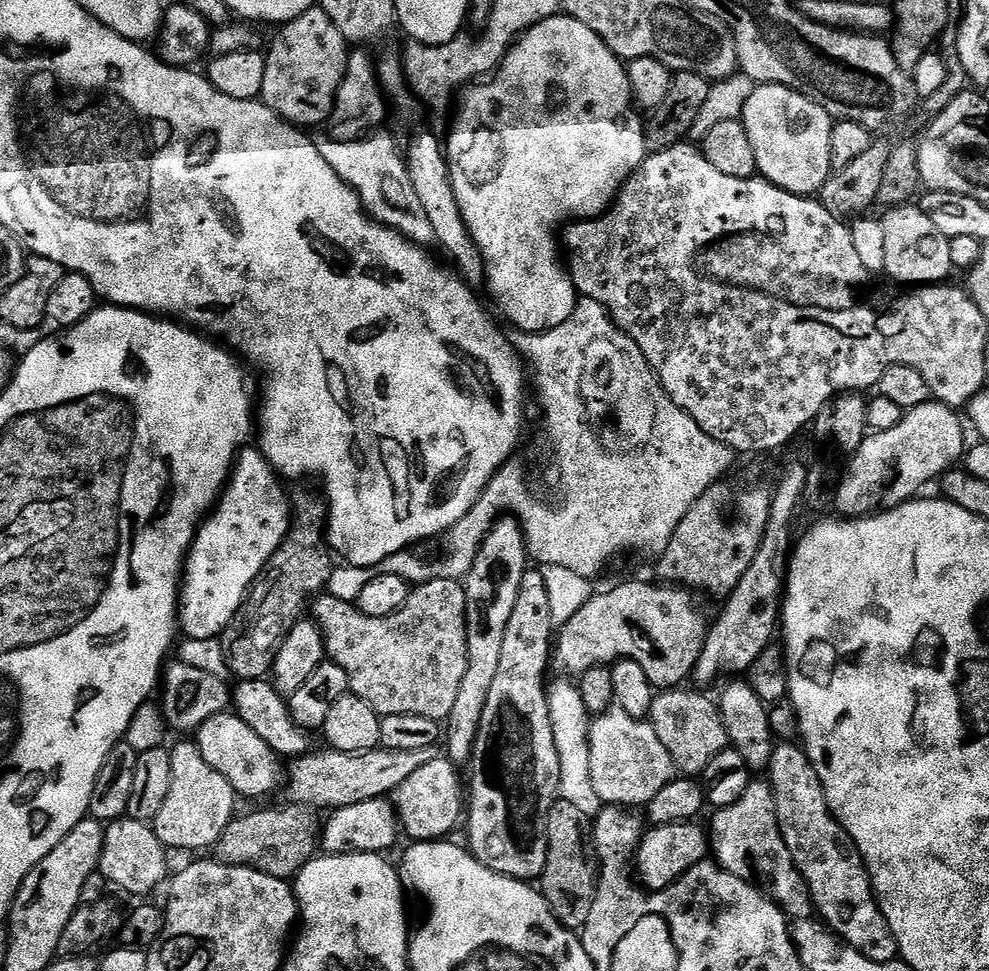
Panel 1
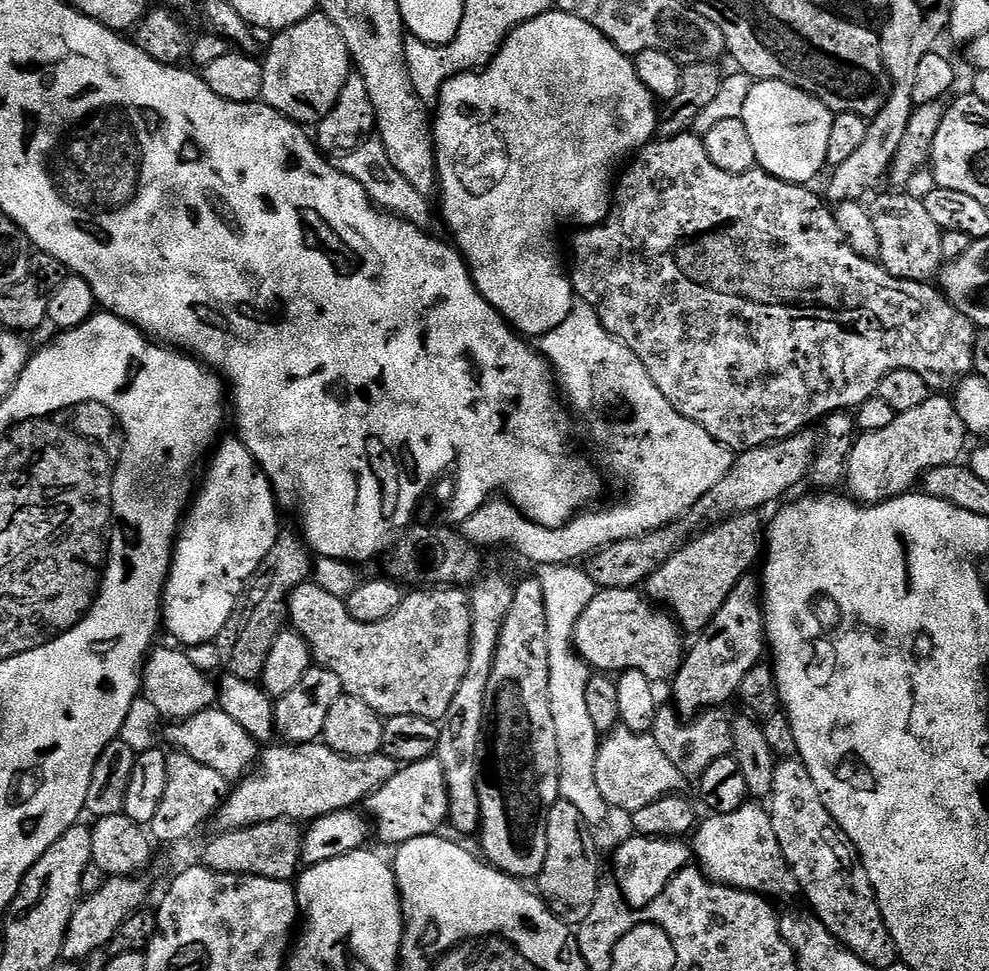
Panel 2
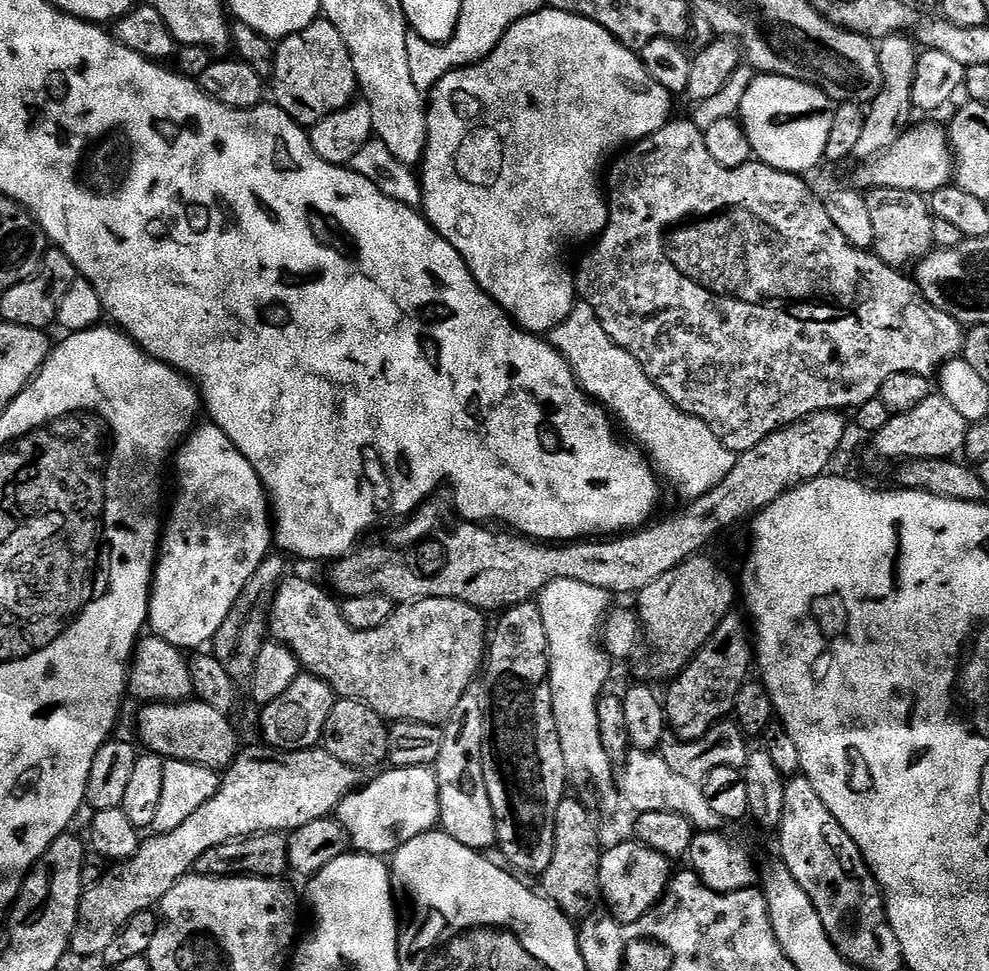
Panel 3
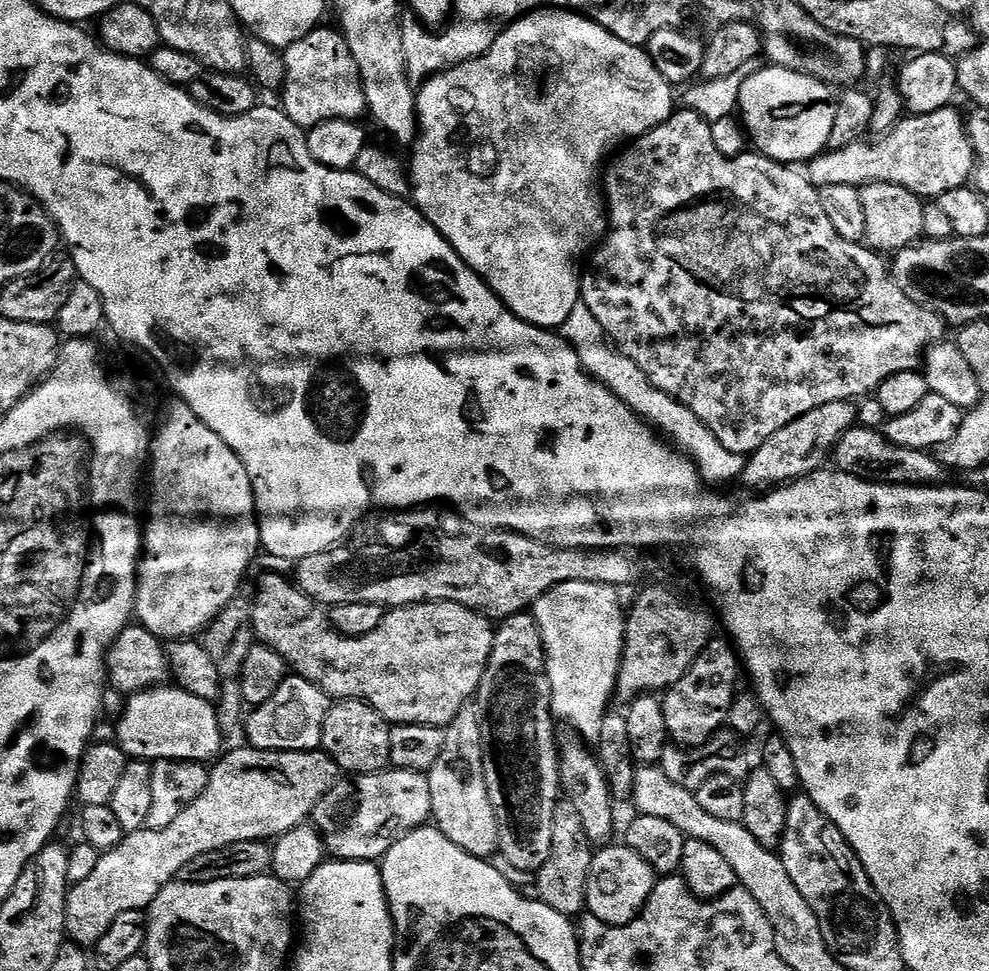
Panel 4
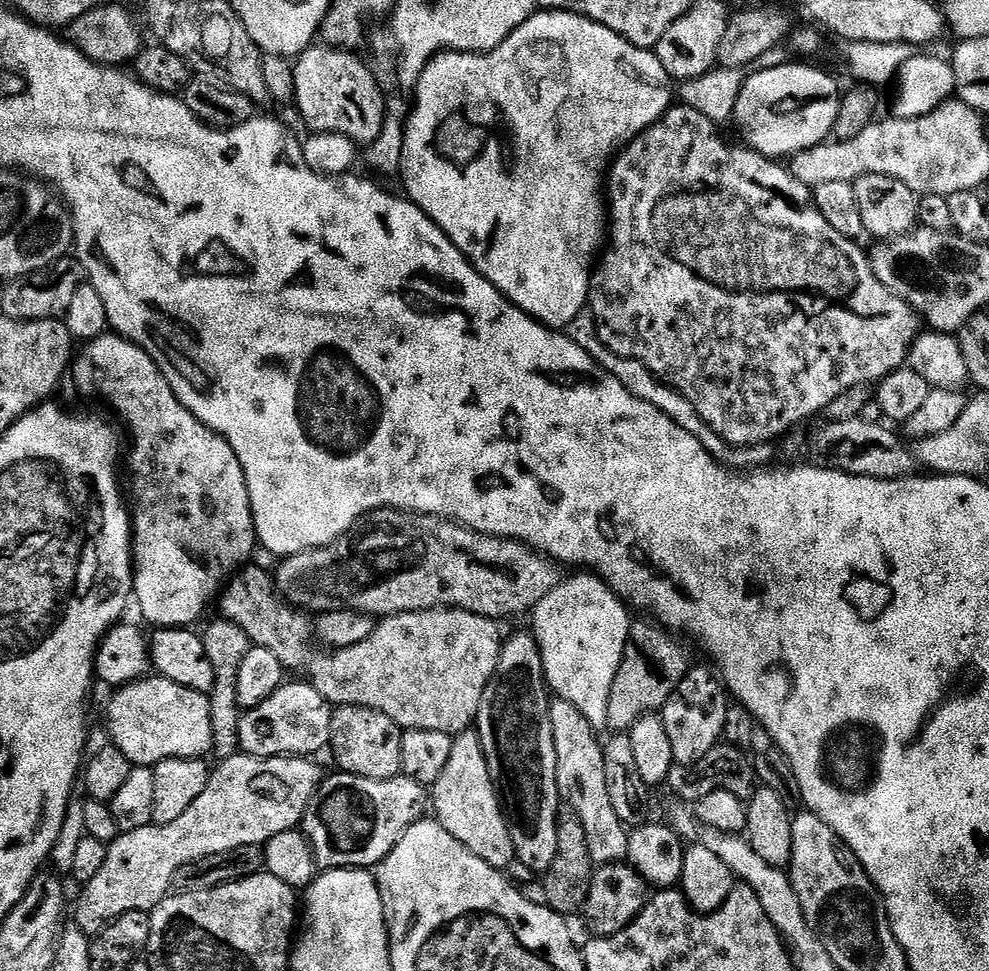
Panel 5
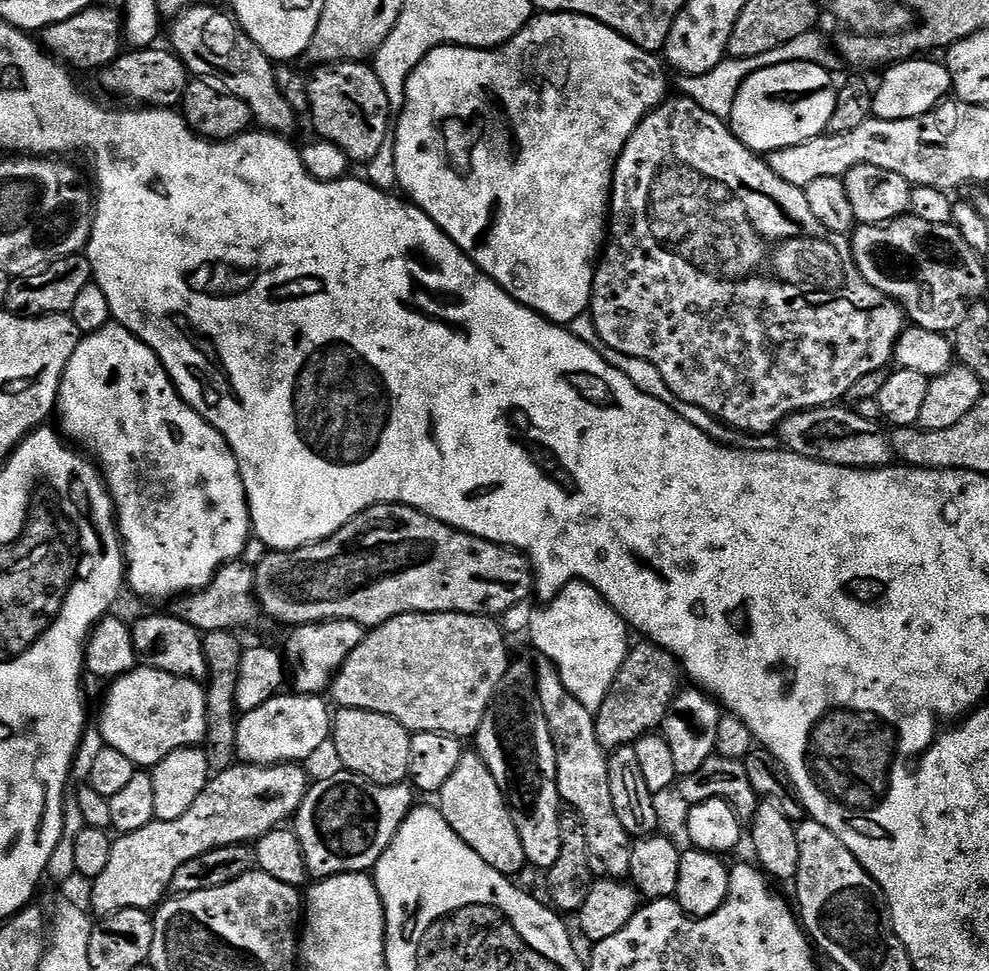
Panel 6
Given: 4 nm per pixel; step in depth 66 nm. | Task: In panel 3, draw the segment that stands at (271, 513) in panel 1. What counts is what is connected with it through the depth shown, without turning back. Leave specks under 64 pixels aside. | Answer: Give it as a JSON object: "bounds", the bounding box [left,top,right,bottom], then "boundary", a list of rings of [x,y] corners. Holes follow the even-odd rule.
{"bounds":[146,422,274,650],"boundary":[[[205,422],[201,428],[200,425],[193,427],[192,431],[188,433],[186,439],[179,445],[178,451],[175,453],[174,468],[175,464],[176,497],[172,500],[172,509],[168,512],[168,520],[166,512],[166,523],[162,528],[158,559],[152,573],[152,597],[148,600],[148,618],[146,624],[150,629],[151,635],[170,642],[170,646],[181,650],[189,650],[188,648],[200,650],[203,649],[200,648],[203,644],[209,643],[211,645],[215,641],[218,630],[222,630],[222,622],[226,622],[226,618],[230,614],[232,607],[238,602],[242,590],[246,590],[246,582],[250,582],[250,578],[254,578],[254,570],[258,570],[258,566],[263,562],[264,557],[269,555],[270,549],[274,544],[274,524],[270,519],[268,494],[264,491],[264,484],[258,478],[254,466],[238,450],[238,446],[234,446],[234,442],[230,442],[228,435],[218,425]]]}

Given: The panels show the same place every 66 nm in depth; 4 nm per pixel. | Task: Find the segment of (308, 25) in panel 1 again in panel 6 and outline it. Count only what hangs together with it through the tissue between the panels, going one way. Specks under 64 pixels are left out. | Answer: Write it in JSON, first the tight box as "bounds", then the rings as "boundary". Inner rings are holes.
{"bounds":[308,62,390,161],"boundary":[[[337,62],[317,67],[308,80],[308,106],[310,117],[316,124],[328,124],[327,139],[340,147],[348,155],[349,161],[370,161],[382,147],[382,142],[390,135],[390,109],[386,90],[378,82],[378,74],[364,62]]]}

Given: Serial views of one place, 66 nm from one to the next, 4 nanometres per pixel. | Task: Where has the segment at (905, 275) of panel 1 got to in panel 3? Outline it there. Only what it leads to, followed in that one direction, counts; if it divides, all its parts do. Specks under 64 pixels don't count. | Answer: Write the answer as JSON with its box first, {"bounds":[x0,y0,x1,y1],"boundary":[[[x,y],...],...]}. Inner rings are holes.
{"bounds":[867,188,934,270],"boundary":[[[873,188],[867,193],[870,219],[874,226],[875,255],[883,264],[897,270],[907,269],[924,259],[934,248],[934,215],[929,201],[910,190]]]}

